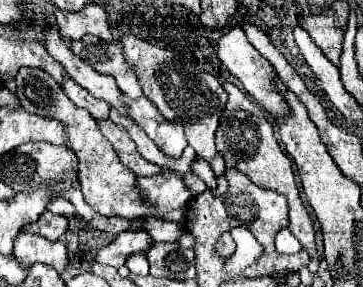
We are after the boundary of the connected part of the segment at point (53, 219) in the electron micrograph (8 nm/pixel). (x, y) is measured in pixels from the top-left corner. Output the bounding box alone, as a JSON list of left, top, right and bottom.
[22,211,68,241]

